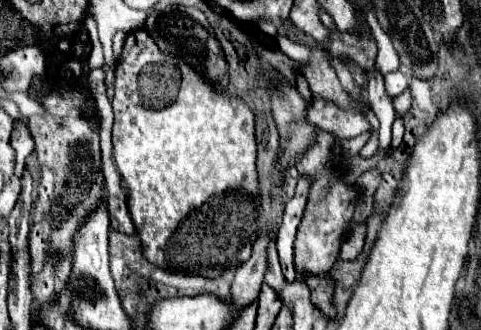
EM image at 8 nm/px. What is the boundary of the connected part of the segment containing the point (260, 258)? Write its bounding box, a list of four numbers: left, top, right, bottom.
[232,231,268,309]

